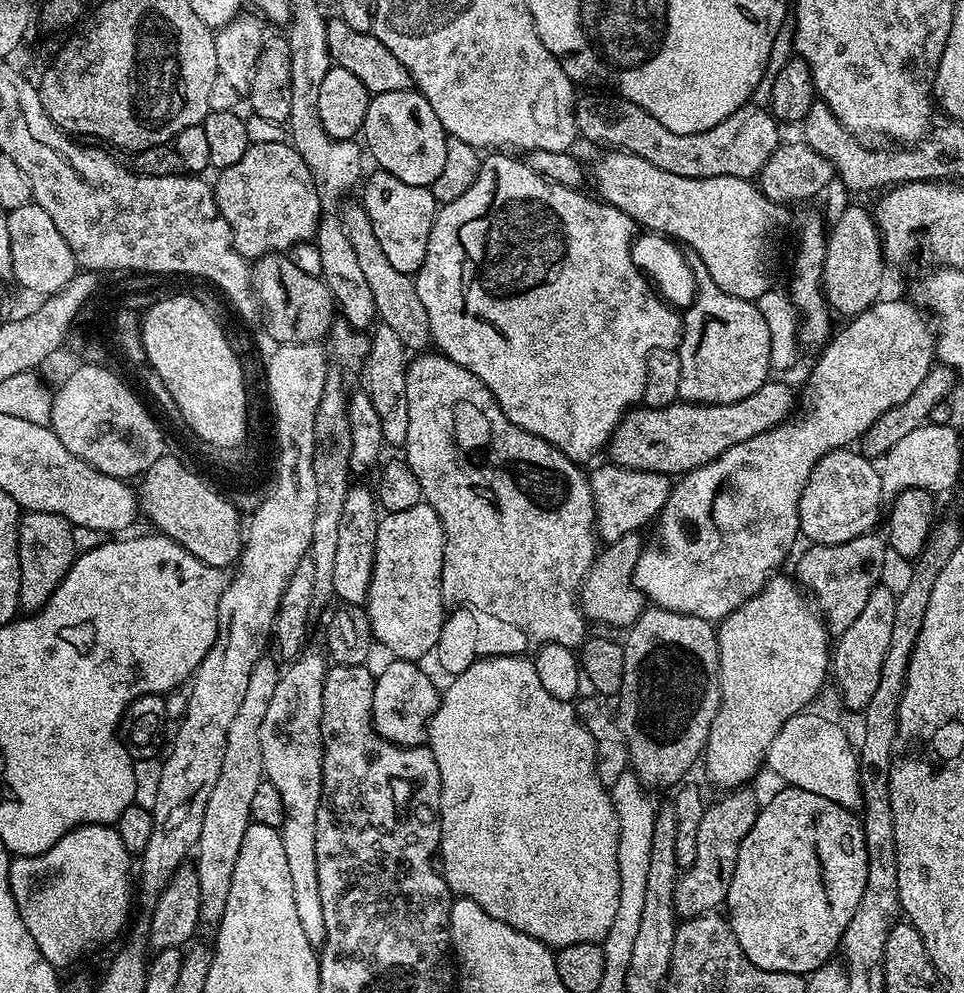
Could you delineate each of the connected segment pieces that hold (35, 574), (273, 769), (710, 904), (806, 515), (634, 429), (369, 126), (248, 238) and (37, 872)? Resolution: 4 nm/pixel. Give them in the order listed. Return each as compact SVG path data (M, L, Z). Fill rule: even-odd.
M24 512L18 526L18 562L20 563L20 606L31 614L51 600L56 587L78 555L73 524L58 514Z
M304 650L291 661L281 671L280 681L274 690L274 698L270 698L270 706L266 709L266 718L262 718L262 730L260 731L260 741L262 742L262 762L264 763L264 775L267 783L274 786L274 790L278 790L278 798L282 798L283 817L280 822L280 837L282 838L282 846L286 850L286 863L290 870L290 883L294 890L294 907L298 914L298 918L302 922L302 930L306 934L306 938L310 938L313 946L319 946L324 943L326 938L326 921L322 915L322 893L318 890L318 850L316 849L316 823L318 822L318 810L320 809L320 799L322 798L322 762L324 761L324 739L322 738L322 686L324 685L324 676L328 673L329 665L326 663L326 656L323 651L310 652Z
M741 786L729 791L721 800L716 800L705 807L702 814L702 822L698 822L698 858L679 873L676 889L674 890L674 906L677 917L687 918L690 916L701 916L707 912L716 912L717 909L727 901L730 890L730 878L734 878L734 866L738 866L738 850L742 846L742 838L750 834L750 826L754 826L758 803L756 796L751 792L751 787Z
M841 450L826 454L814 466L800 499L800 530L813 544L841 544L850 542L862 534L873 531L876 519L881 519L882 497L880 494L880 473L869 457L856 450Z
M769 378L761 388L754 390L754 394L750 394L750 398L742 398L738 402L729 404L677 402L667 404L665 408L637 406L628 411L620 419L619 426L612 431L612 438L606 445L606 456L611 463L620 464L624 468L643 472L661 472L663 476L676 478L685 472L693 472L696 468L706 466L714 458L726 454L730 446L738 446L750 438L758 438L758 434L785 423L793 415L797 404L797 393L796 396L792 393L790 385L783 384L776 378Z
M394 90L369 99L362 133L363 147L369 157L372 155L376 159L375 167L379 171L394 174L394 178L409 186L432 187L434 178L442 174L442 166L446 163L448 137L442 122L438 122L438 114L434 114L434 106L426 102L421 92Z
M249 143L246 154L242 154L242 158L234 162L234 166L219 169L217 176L220 177L214 180L216 201L222 218L226 218L232 231L232 244L245 260L252 262L265 254L284 254L315 237L320 220L320 204L314 178L291 143Z
M84 824L80 828L71 828L65 836L58 838L58 842L54 842L54 846L50 846L50 850L46 850L37 856L17 856L8 865L8 885L12 891L12 897L16 903L18 914L22 918L22 922L26 926L26 930L30 930L30 938L34 938L34 942L38 946L38 950L42 954L42 958L46 958L46 962L50 962L52 967L60 970L63 964L72 964L79 958L83 952L88 952L91 948L96 948L99 944L104 944L107 940L112 940L124 928L124 923L128 920L128 899L134 896L134 880L128 877L128 871L133 871L134 864L130 861L130 854L126 850L126 846L122 846L122 838L118 838L115 827L106 824Z

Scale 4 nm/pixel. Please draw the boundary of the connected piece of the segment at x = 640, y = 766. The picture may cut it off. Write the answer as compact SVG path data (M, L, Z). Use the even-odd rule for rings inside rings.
M655 606L645 607L623 637L626 670L614 719L628 744L628 763L640 783L652 788L679 785L704 755L710 726L720 705L720 651L713 621Z

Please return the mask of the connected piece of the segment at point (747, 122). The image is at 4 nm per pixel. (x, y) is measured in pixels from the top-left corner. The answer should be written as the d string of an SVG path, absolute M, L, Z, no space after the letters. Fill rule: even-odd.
M581 95L576 102L576 130L581 137L593 140L596 144L608 144L609 149L638 154L638 158L646 158L646 162L654 162L658 170L670 170L670 174L682 174L682 178L742 178L752 180L759 177L764 169L764 164L772 158L774 150L782 142L780 136L781 125L767 108L759 108L751 102L744 104L730 118L718 122L718 126L710 126L710 130L702 130L694 134L678 134L666 130L654 114L646 114L642 106L634 106L634 102L625 96L613 95L613 100L608 96Z

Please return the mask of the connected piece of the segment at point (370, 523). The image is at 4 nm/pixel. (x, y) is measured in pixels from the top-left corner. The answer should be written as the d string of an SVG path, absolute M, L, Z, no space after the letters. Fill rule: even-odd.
M351 487L346 496L346 503L342 505L342 518L338 525L338 547L334 553L334 596L337 601L359 605L363 605L367 601L370 578L374 570L374 550L376 549L376 535L380 518L381 513L378 511L378 501L373 489L371 487Z

